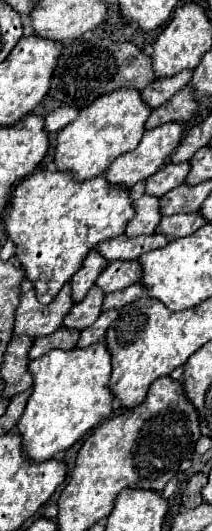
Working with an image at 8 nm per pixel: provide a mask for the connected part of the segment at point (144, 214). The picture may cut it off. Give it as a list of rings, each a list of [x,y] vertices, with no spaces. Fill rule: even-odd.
[[[141,195],[133,201],[135,217],[127,223],[125,235],[127,237],[139,237],[139,235],[153,235],[155,227],[161,221],[159,215],[159,199],[151,199],[147,195]]]

